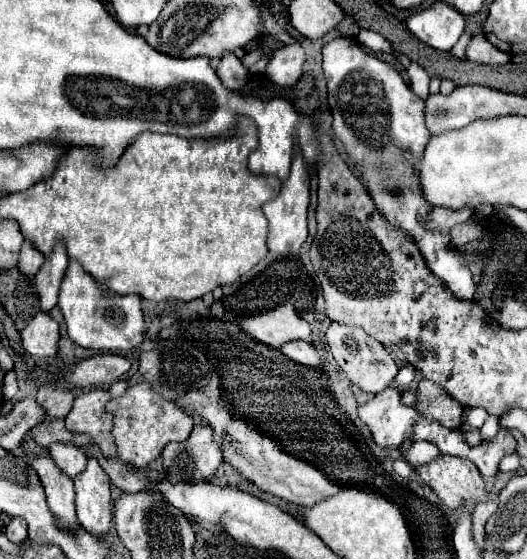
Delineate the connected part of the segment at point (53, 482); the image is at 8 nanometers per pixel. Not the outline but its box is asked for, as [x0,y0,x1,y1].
[32,450,76,528]

